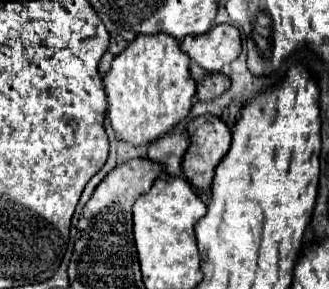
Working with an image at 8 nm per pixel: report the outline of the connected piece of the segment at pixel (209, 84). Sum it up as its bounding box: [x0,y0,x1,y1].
[189,63,231,101]

